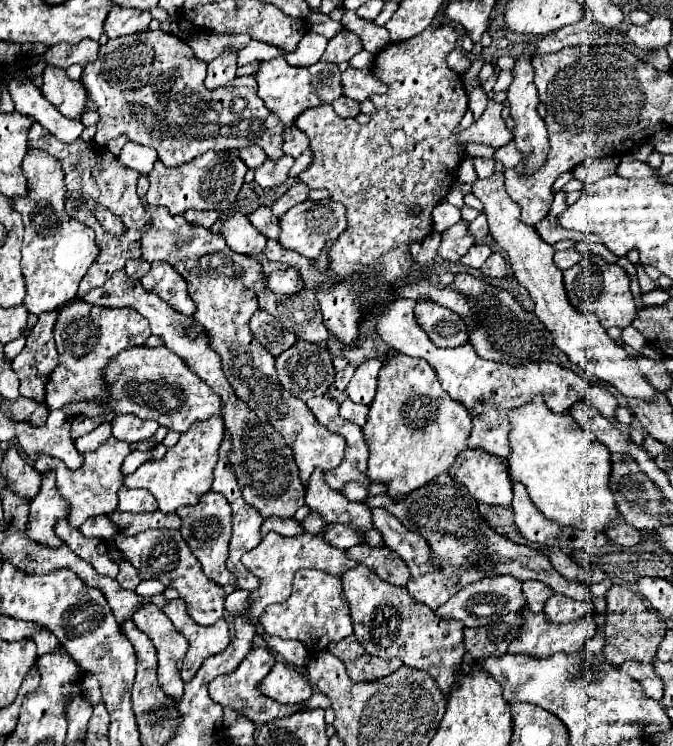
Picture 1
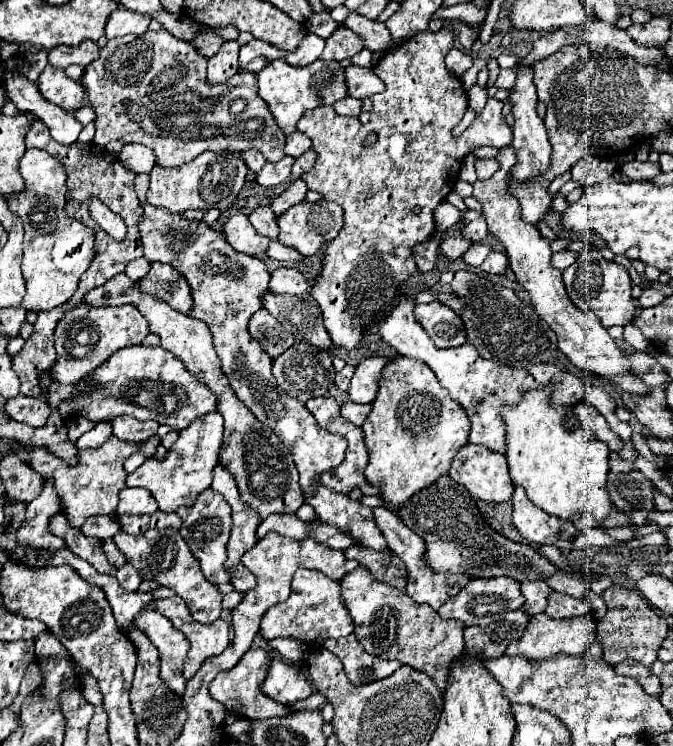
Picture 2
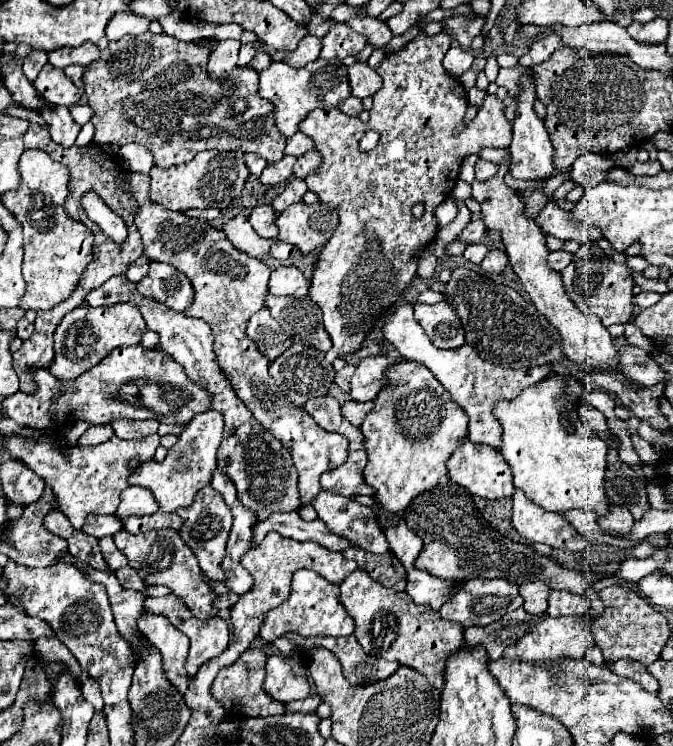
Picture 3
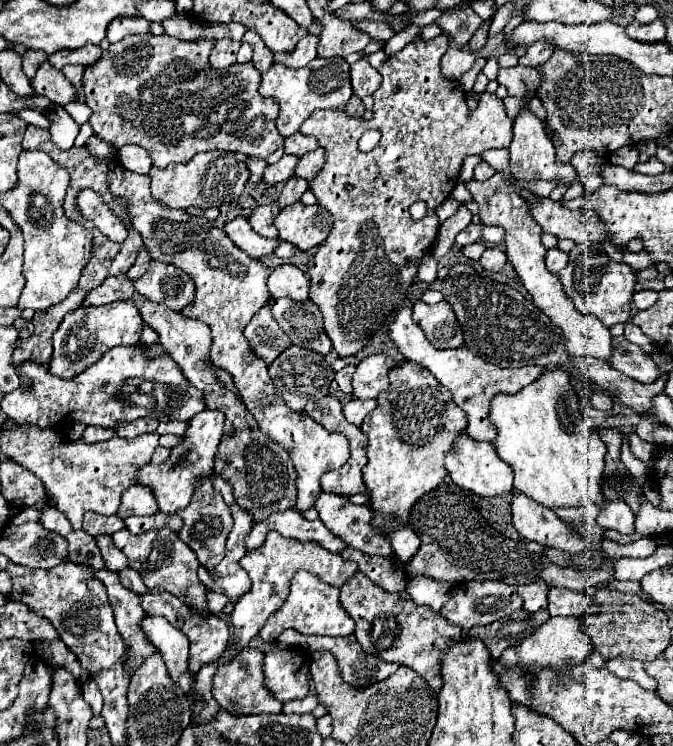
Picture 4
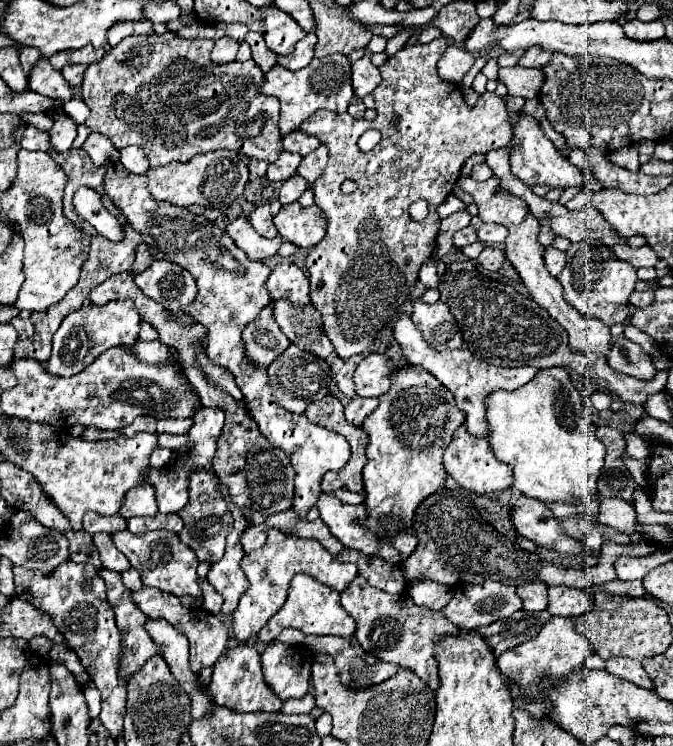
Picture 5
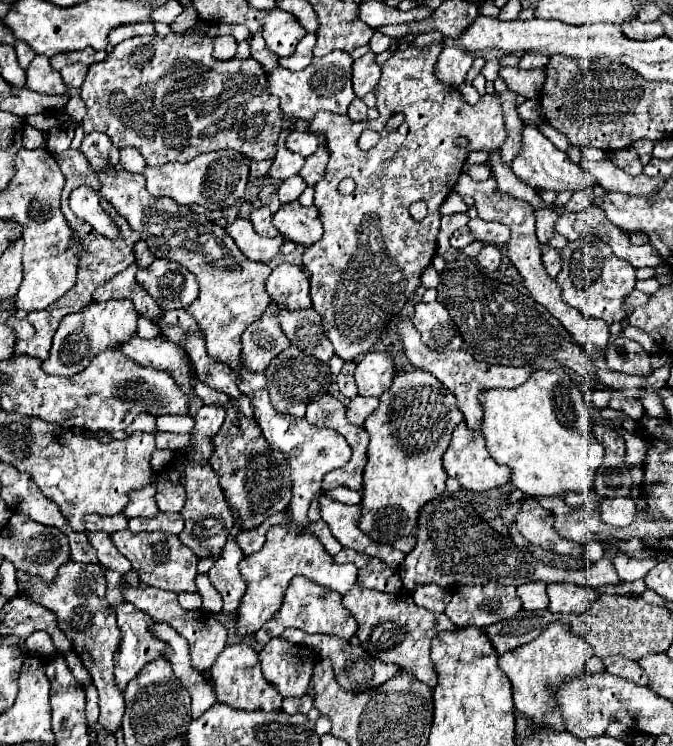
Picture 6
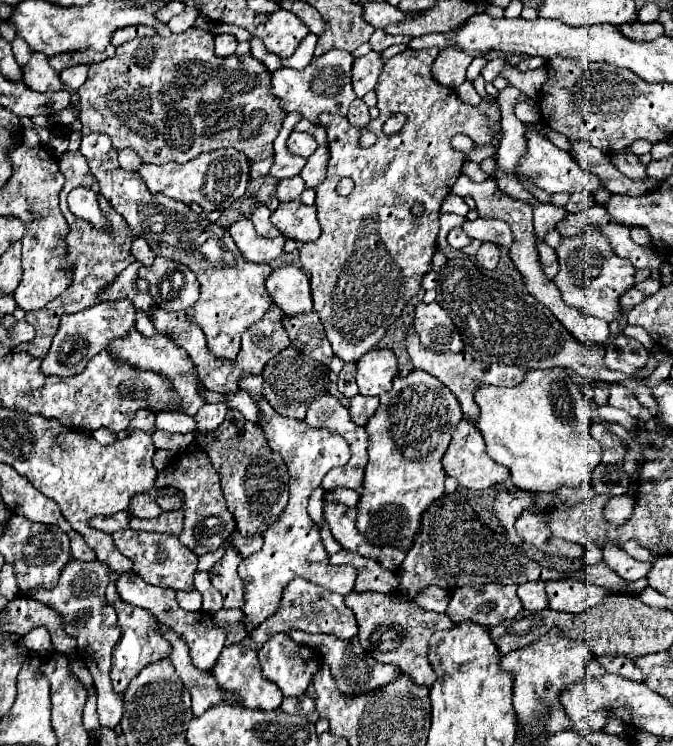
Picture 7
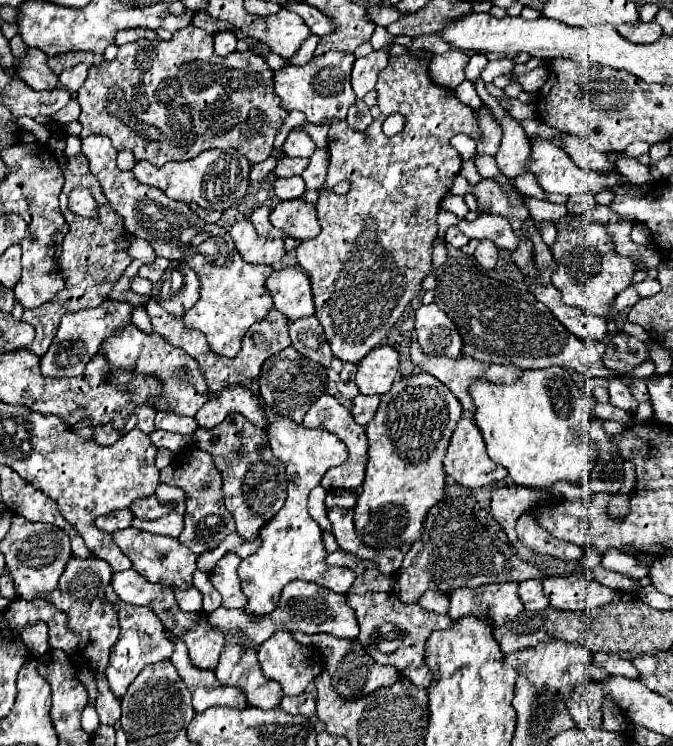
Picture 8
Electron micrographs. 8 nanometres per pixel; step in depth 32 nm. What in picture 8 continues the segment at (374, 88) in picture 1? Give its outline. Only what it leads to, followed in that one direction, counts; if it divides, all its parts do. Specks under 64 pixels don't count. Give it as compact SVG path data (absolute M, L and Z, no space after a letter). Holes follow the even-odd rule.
M388 48L370 52L364 58L358 58L352 68L352 88L356 92L356 98L364 98L366 92L374 90L378 72L388 64Z

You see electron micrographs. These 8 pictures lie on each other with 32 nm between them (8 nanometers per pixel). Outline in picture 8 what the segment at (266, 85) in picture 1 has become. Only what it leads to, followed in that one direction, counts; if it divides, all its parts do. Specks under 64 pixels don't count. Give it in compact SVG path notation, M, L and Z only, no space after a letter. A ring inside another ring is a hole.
M326 52L314 56L306 66L284 66L274 72L274 94L280 96L282 108L286 112L300 110L306 114L308 122L324 124L326 120L346 118L348 108L354 104L356 96L350 86L350 70L354 64L354 54L348 52Z

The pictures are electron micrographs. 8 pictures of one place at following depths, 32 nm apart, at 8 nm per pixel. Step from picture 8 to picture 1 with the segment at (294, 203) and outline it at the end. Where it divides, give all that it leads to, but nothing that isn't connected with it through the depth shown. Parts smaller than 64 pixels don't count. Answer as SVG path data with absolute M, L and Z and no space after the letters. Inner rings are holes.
M306 200L294 208L290 208L282 218L280 218L280 236L278 242L282 248L294 250L310 260L316 260L332 238L338 238L346 230L346 208L340 202L334 200Z

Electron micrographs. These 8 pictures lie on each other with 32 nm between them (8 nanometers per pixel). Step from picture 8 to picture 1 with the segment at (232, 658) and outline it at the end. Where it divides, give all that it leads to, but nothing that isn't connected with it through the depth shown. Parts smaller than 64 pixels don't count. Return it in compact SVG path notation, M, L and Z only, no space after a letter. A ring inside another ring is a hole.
M254 648L252 652L248 652L248 656L242 660L240 668L232 672L232 674L224 674L218 676L216 680L212 680L210 684L210 698L222 706L230 706L234 710L238 710L242 716L250 718L254 724L262 726L262 724L268 724L276 718L284 718L284 716L292 716L294 712L298 712L304 709L304 705L301 707L299 704L278 704L278 702L266 698L266 696L260 696L258 690L258 684L260 680L272 670L272 666L276 664L276 656L272 652L268 652L266 648Z

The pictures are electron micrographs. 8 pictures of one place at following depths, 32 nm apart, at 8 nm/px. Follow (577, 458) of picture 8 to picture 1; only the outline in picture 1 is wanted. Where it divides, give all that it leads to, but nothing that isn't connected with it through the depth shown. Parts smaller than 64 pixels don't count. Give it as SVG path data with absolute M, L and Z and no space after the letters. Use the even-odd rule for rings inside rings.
M540 396L524 408L512 410L508 416L512 420L510 476L528 488L538 510L560 526L606 532L608 524L618 516L610 490L612 460L608 448L592 432L578 426L570 414L548 412Z

